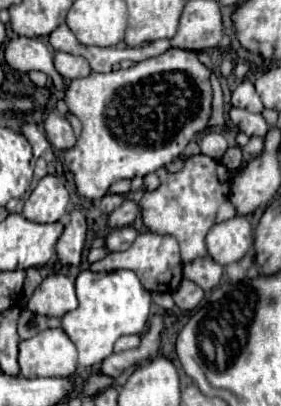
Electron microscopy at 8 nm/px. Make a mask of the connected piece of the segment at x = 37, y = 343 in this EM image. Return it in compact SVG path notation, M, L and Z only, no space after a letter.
M44 329L20 341L18 363L24 377L72 377L76 347L62 329Z

